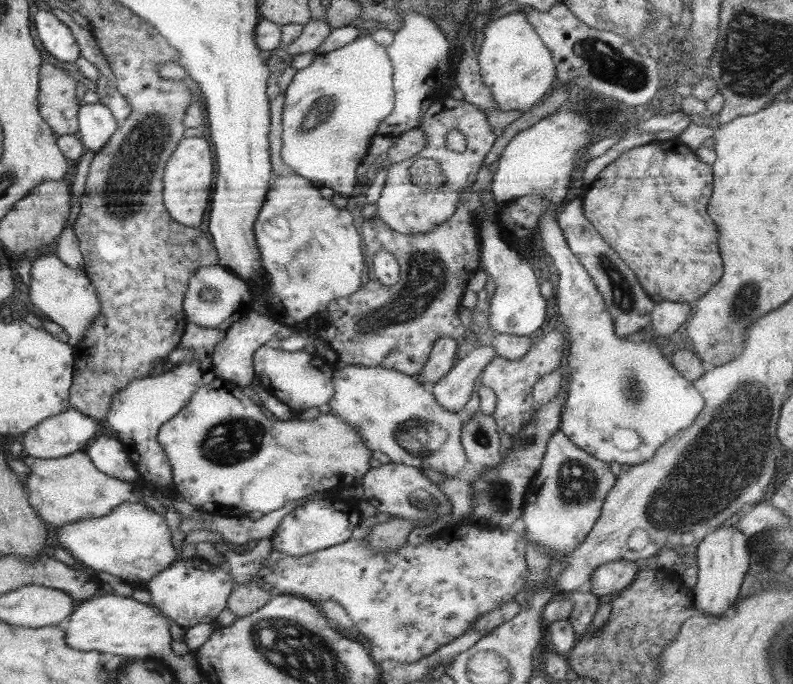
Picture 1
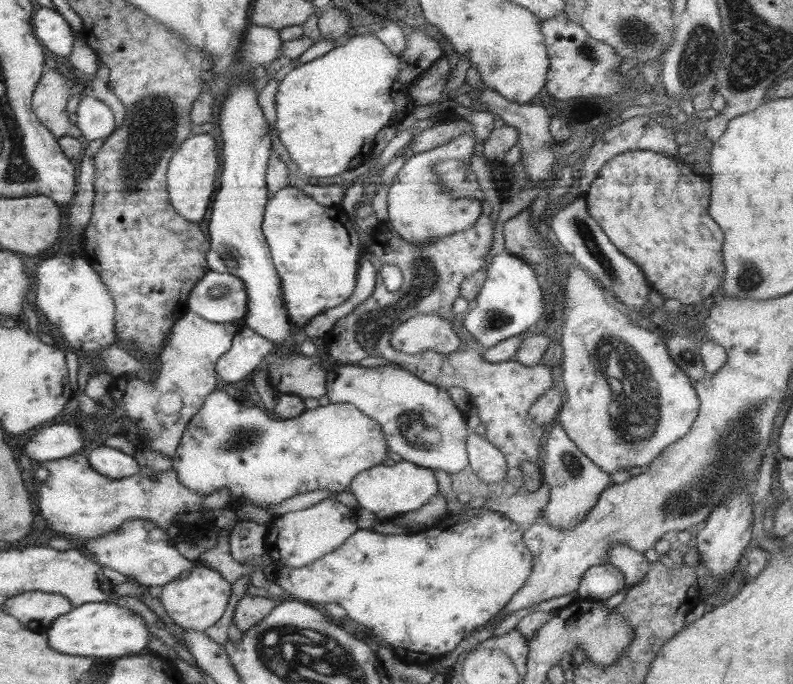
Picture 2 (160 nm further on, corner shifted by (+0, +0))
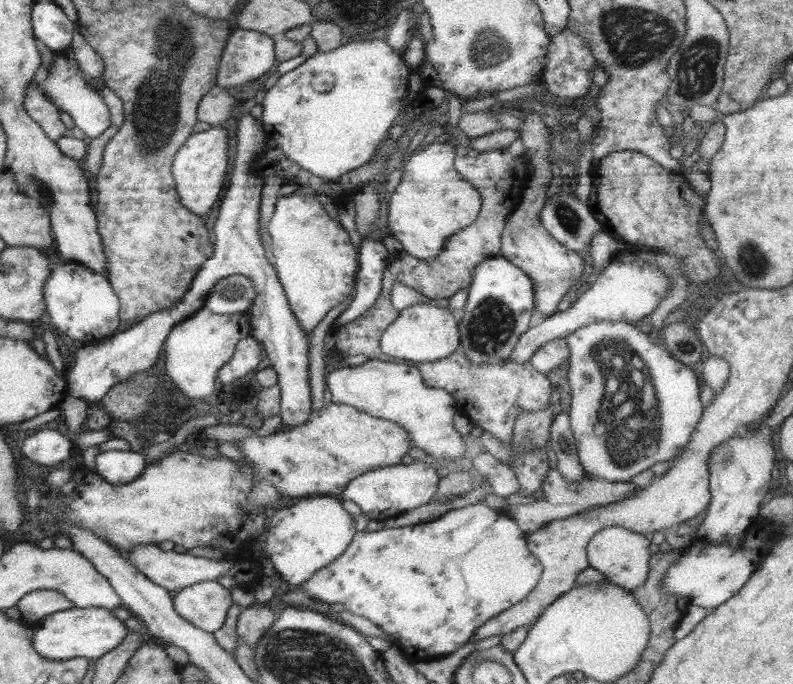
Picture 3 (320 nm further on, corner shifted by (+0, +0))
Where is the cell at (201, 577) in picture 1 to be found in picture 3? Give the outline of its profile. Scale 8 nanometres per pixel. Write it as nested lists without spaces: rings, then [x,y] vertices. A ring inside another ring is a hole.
[[[208,580],[187,586],[173,597],[175,611],[196,628],[209,633],[220,630],[232,605],[232,592],[219,582]]]

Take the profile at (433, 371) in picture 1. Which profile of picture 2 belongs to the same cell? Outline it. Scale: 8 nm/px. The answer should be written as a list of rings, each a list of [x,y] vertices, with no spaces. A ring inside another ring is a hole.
[[[418,314],[402,322],[392,333],[389,343],[406,354],[433,350],[447,356],[458,350],[460,338],[448,318]]]

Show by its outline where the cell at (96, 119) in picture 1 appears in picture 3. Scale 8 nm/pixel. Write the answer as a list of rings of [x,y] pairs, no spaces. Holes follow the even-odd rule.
[[[68,48],[66,52],[56,52],[53,56],[48,76],[37,84],[33,80],[33,86],[37,86],[51,100],[60,111],[67,112],[75,126],[81,128],[86,136],[95,139],[104,132],[111,123],[111,114],[108,106],[100,97],[96,83],[86,83],[81,75],[81,69],[75,59],[73,51]]]

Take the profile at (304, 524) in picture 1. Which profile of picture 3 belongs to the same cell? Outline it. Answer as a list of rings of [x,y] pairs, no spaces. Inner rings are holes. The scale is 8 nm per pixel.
[[[306,496],[300,500],[298,498],[296,504],[270,512],[263,531],[266,539],[262,554],[270,558],[276,572],[286,583],[297,588],[348,548],[356,532],[355,523],[342,507],[339,497]]]

